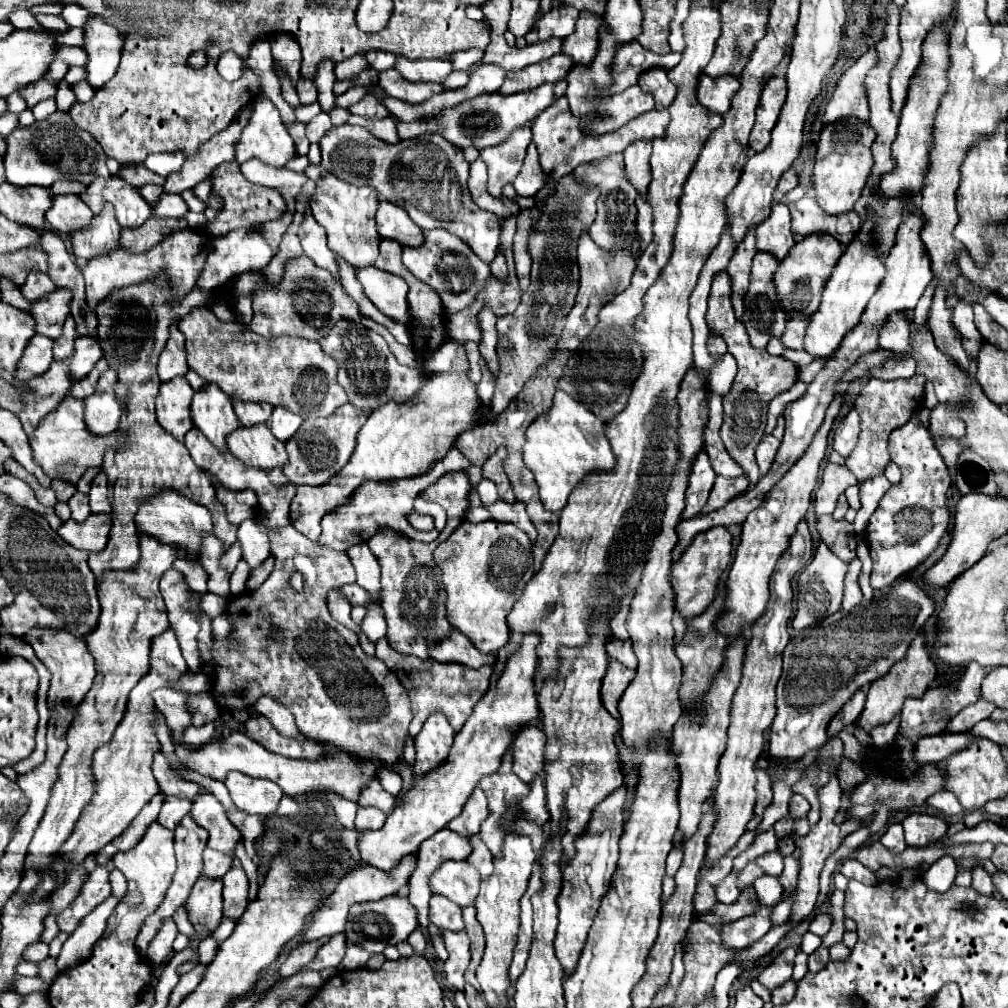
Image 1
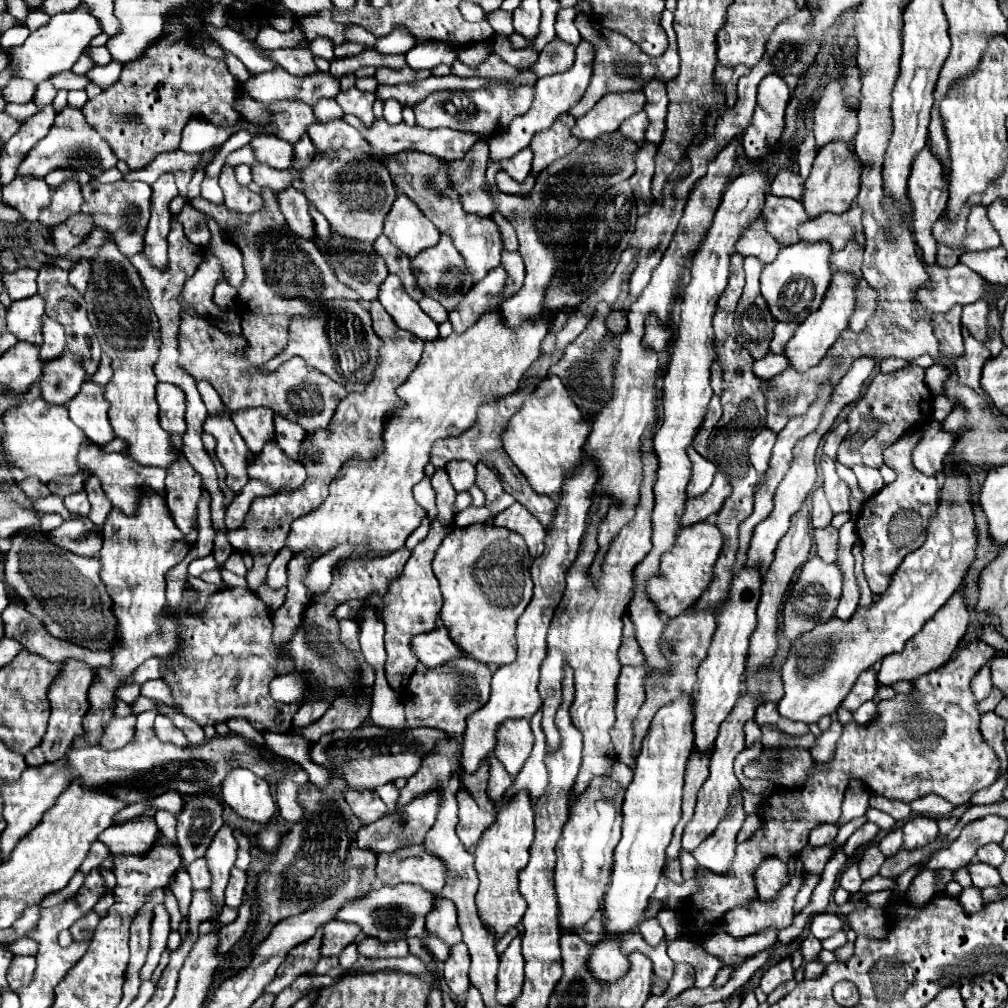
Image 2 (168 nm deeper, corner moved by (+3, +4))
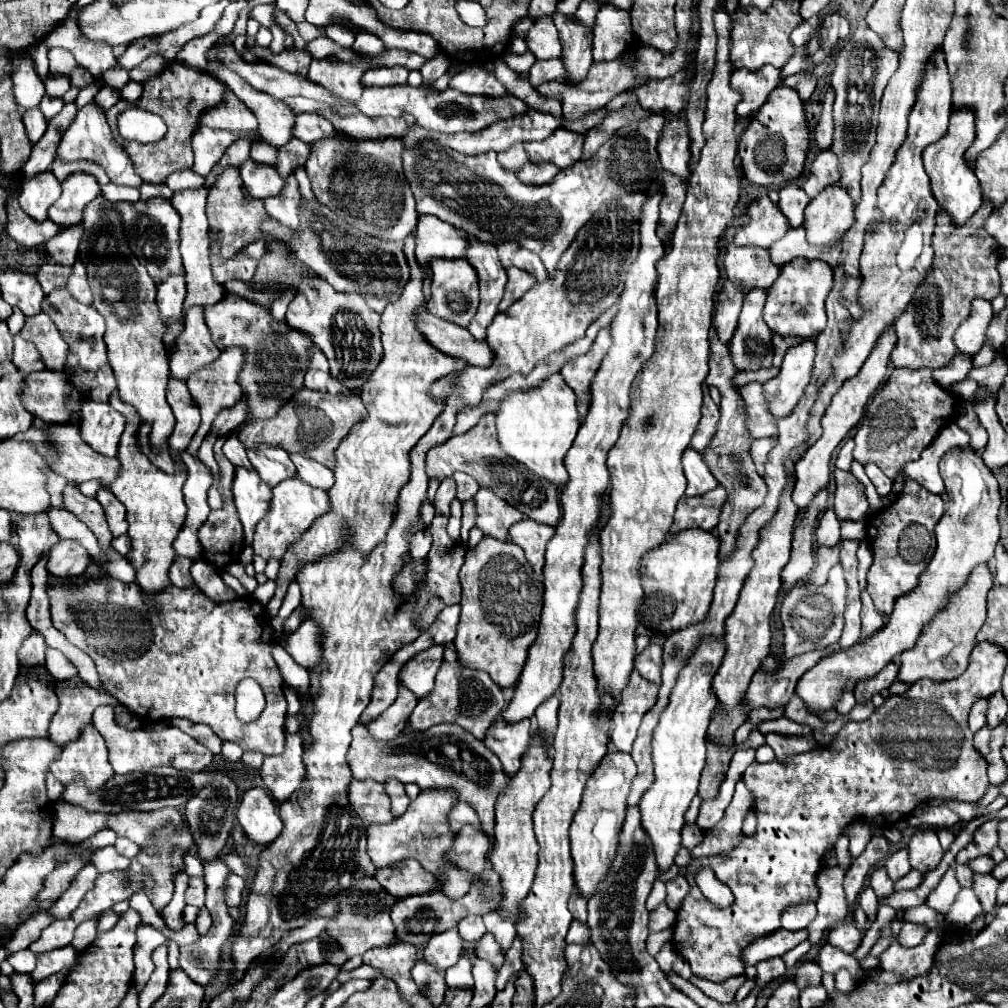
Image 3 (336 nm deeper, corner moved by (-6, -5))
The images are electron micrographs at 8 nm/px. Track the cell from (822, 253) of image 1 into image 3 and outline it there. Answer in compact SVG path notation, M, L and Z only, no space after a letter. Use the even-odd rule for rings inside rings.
M797 257L791 263L785 263L781 267L781 275L777 277L777 283L769 287L763 321L769 325L773 333L779 335L797 335L803 339L817 337L821 329L825 329L825 299L833 285L833 269L829 263L819 259L803 259Z

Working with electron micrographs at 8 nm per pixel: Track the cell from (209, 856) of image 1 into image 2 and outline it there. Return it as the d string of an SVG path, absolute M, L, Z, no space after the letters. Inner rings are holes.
M198 858L196 862L188 864L188 866L186 866L186 872L188 872L190 878L192 878L192 890L206 890L206 888L210 886L210 882L212 882L204 858Z

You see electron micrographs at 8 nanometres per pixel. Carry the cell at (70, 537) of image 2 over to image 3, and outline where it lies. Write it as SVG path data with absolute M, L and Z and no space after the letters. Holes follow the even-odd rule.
M63 541L51 549L47 569L51 571L51 575L69 579L83 575L91 563L93 559L85 547L75 541Z

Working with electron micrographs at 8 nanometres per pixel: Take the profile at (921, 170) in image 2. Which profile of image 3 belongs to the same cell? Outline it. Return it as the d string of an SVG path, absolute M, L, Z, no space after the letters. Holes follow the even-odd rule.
M951 115L947 133L923 151L925 171L931 179L931 191L939 203L939 211L947 213L957 225L963 225L983 203L979 179L969 167L965 167L965 159L961 159L965 147L969 147L969 139L973 139L973 115Z

